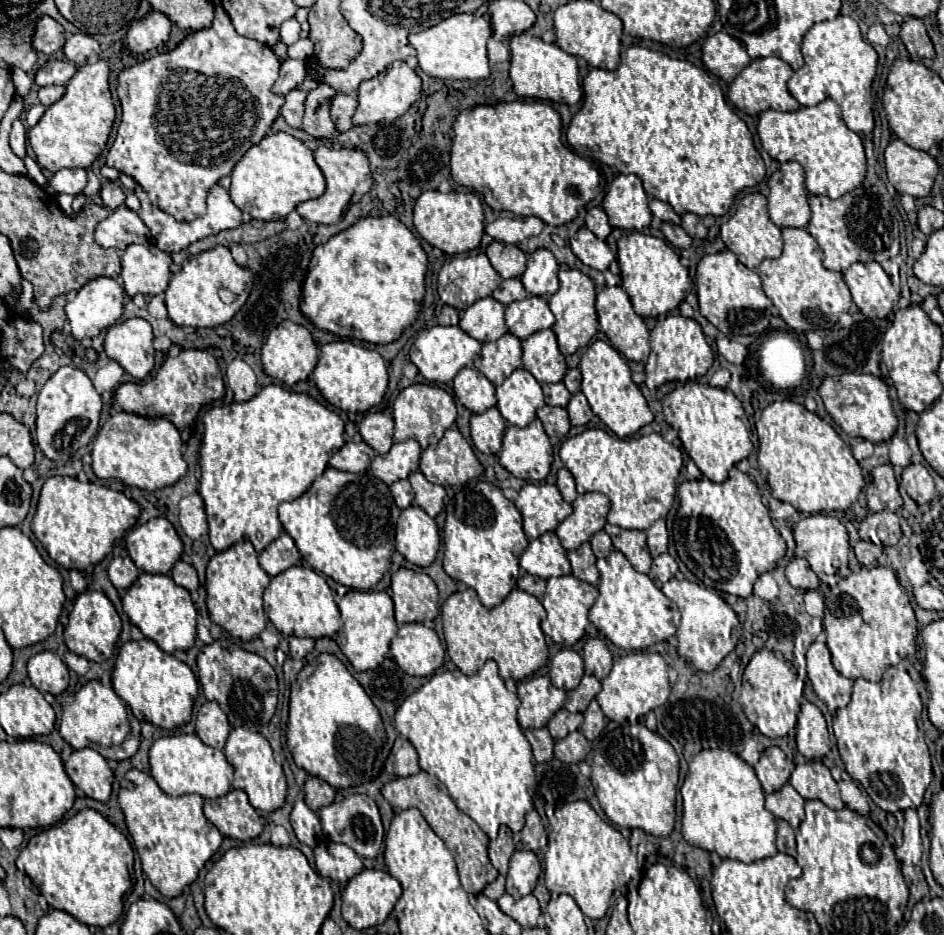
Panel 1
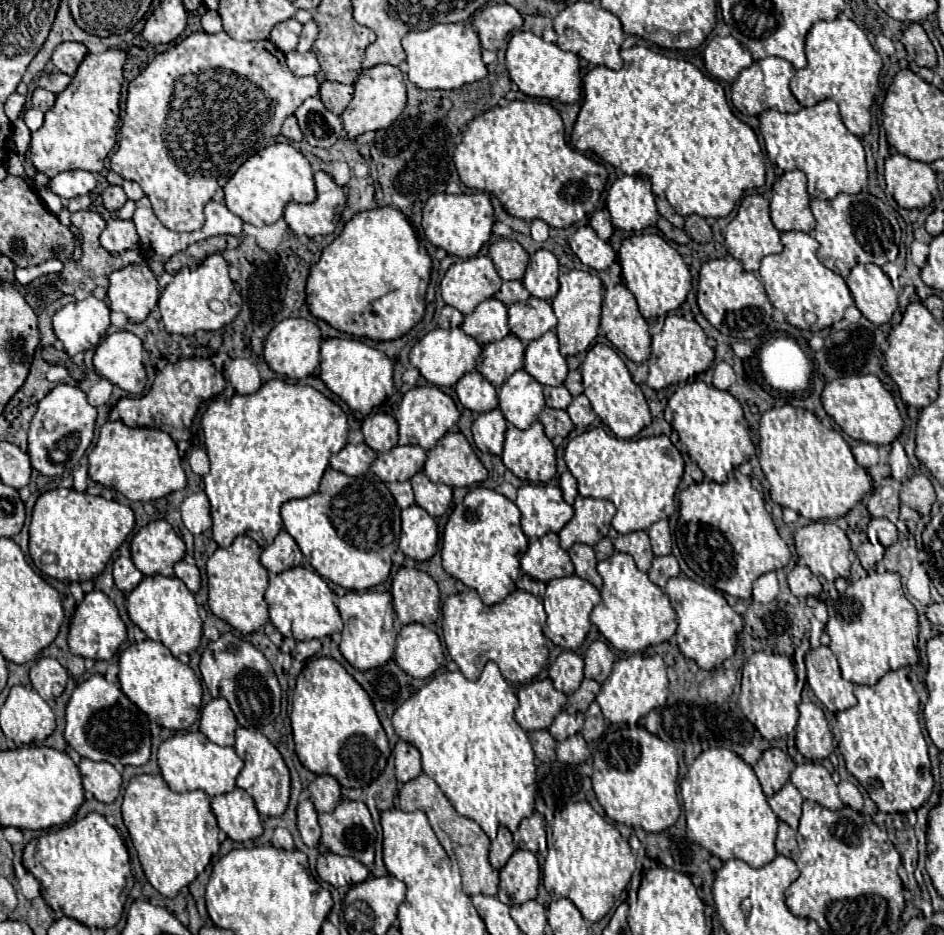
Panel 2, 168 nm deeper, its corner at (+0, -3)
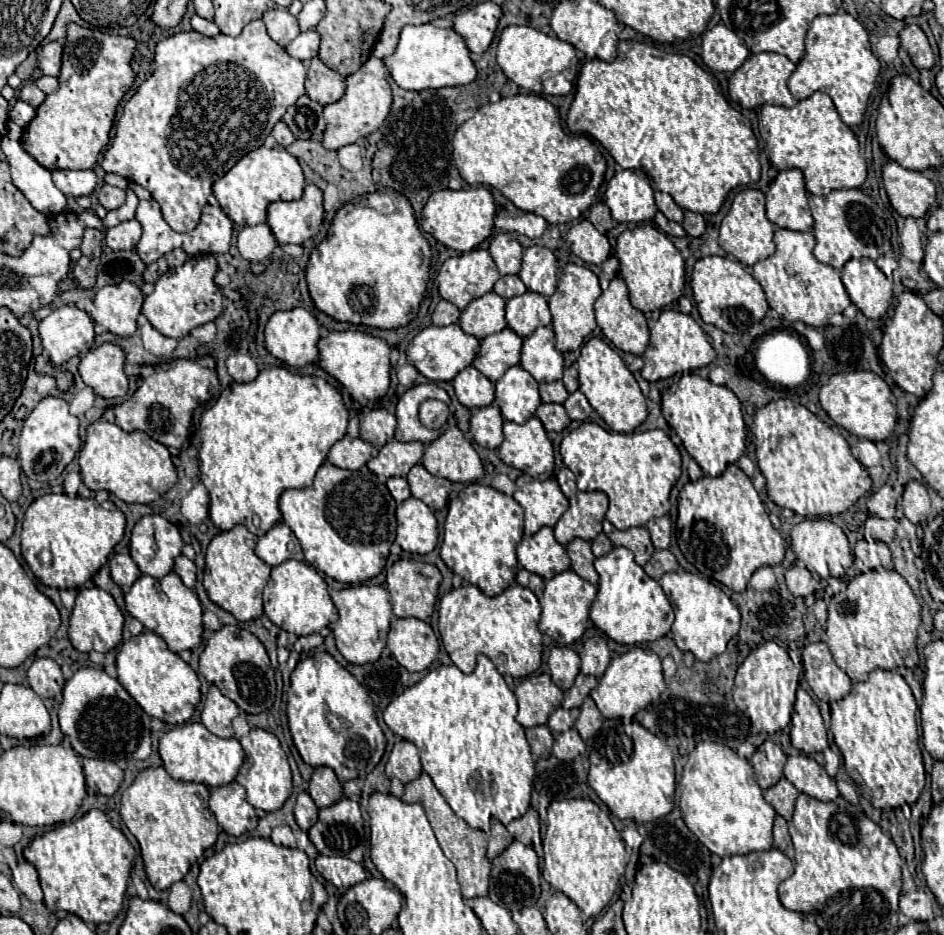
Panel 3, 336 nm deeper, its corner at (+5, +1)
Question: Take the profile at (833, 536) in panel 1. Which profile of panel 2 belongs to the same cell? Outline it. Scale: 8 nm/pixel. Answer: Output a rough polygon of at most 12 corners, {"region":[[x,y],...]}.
{"region":[[828,521],[794,533],[796,553],[826,581],[850,575],[850,541]]}

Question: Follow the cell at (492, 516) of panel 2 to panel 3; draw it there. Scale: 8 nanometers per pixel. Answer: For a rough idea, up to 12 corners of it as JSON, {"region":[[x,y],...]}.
{"region":[[471,483],[449,501],[441,559],[487,597],[519,571],[523,509]]}

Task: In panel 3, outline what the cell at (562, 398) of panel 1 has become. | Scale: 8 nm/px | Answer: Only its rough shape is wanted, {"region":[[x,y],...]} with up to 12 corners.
{"region":[[563,381],[541,383],[543,403],[565,403],[567,389]]}

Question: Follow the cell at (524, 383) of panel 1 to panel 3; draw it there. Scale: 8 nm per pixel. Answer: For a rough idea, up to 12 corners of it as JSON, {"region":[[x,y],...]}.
{"region":[[521,367],[499,381],[503,419],[525,423],[541,405],[537,381]]}

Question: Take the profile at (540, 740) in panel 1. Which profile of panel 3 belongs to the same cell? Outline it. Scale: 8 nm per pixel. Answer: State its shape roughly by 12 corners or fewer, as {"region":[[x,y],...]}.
{"region":[[547,725],[525,729],[535,757],[551,755],[553,735]]}

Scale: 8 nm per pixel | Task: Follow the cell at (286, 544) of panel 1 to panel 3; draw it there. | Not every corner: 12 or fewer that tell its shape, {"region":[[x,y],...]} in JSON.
{"region":[[285,523],[257,541],[255,553],[275,567],[297,559],[299,545]]}

